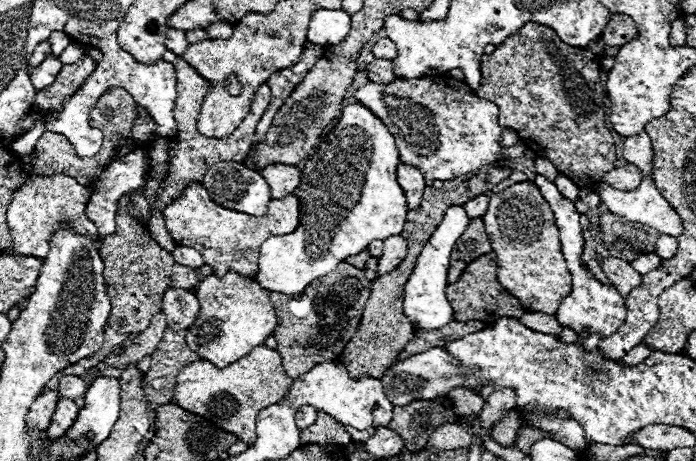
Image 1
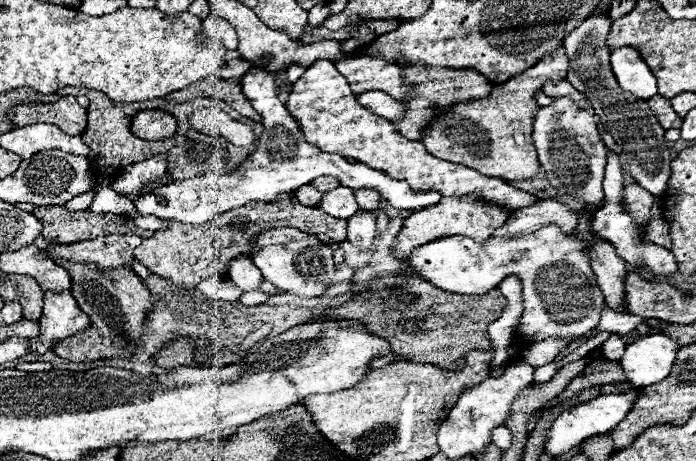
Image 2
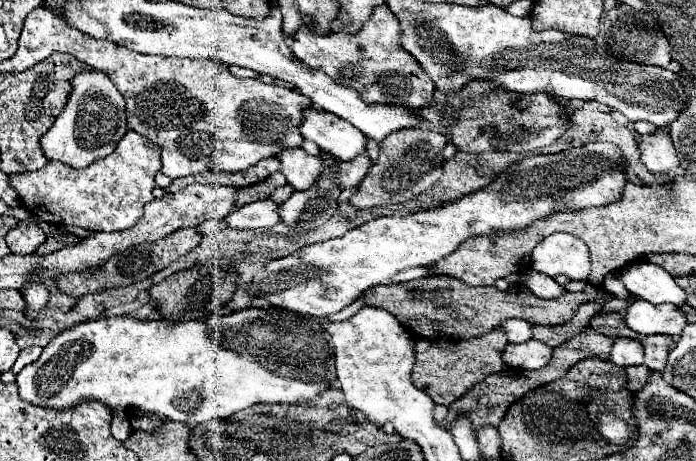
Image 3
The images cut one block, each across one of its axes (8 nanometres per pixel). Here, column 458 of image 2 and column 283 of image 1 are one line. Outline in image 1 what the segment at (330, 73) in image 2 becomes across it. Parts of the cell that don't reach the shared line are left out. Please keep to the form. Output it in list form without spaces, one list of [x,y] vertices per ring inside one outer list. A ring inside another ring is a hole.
[[[270,164],[260,172],[270,186],[272,198],[284,198],[300,184],[300,168],[286,164]]]

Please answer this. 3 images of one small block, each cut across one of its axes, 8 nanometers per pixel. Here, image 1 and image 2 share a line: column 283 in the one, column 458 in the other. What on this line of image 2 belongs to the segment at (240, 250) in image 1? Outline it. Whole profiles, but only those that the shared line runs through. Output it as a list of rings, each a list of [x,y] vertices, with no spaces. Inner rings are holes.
[[[464,196],[464,198],[442,198],[440,200],[440,206],[430,206],[430,208],[424,208],[420,212],[414,212],[412,216],[408,216],[404,220],[404,226],[402,230],[398,232],[396,240],[394,240],[394,246],[392,246],[392,254],[402,262],[402,264],[408,264],[410,262],[410,254],[412,250],[432,242],[432,240],[438,240],[438,238],[444,238],[444,236],[456,236],[456,234],[464,234],[464,236],[470,236],[472,240],[476,242],[486,242],[492,232],[500,226],[504,226],[504,222],[508,220],[508,212],[504,212],[500,206],[492,206],[492,204],[486,204],[486,202],[480,202],[480,198],[476,196]]]

